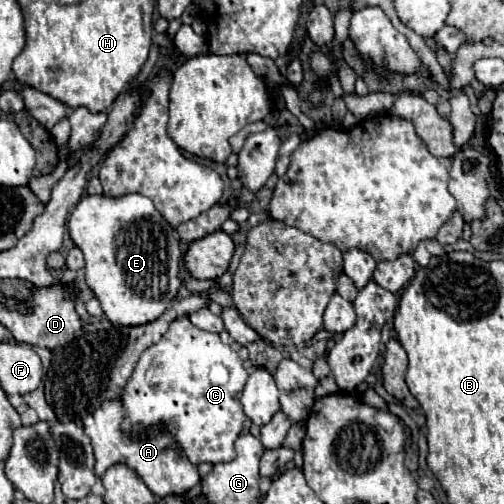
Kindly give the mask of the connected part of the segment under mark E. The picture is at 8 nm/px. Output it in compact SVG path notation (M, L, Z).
M137 193L121 195L121 197L87 195L77 203L73 213L69 215L67 227L69 227L69 235L73 243L85 255L87 285L99 299L103 313L113 325L133 327L133 325L155 321L159 315L163 315L163 311L169 307L169 303L175 299L181 287L179 263L181 263L183 251L179 245L177 231L163 219L163 215L159 215L151 199Z

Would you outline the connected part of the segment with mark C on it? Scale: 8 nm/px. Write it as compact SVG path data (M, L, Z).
M183 315L183 317L175 319L175 321L171 321L171 325L169 325L169 329L163 333L161 341L159 341L159 343L155 343L155 345L151 345L151 347L149 347L147 351L143 351L143 355L139 357L139 361L137 361L137 365L135 365L135 371L133 371L131 379L127 381L127 385L125 385L125 389L123 389L123 395L121 395L123 405L125 405L125 413L127 413L127 415L125 415L125 421L123 421L123 431L135 431L135 429L137 429L137 427L141 427L141 425L165 423L165 425L169 427L169 431L175 435L175 443L177 443L177 447L179 447L179 449L181 449L181 451L189 457L189 461L191 461L191 463L199 465L199 463L203 463L203 461L207 461L207 463L231 461L231 459L235 457L233 443L235 443L235 439L239 437L239 433L241 433L241 429L243 429L243 421L245 421L243 405L239 403L239 391L243 391L247 377L249 377L249 373L243 369L243 361L239 359L237 351L233 351L229 345L221 343L219 335L215 335L215 333L209 333L209 331L203 331L203 329L195 327L195 325L189 321L189 317L187 317L187 315Z

